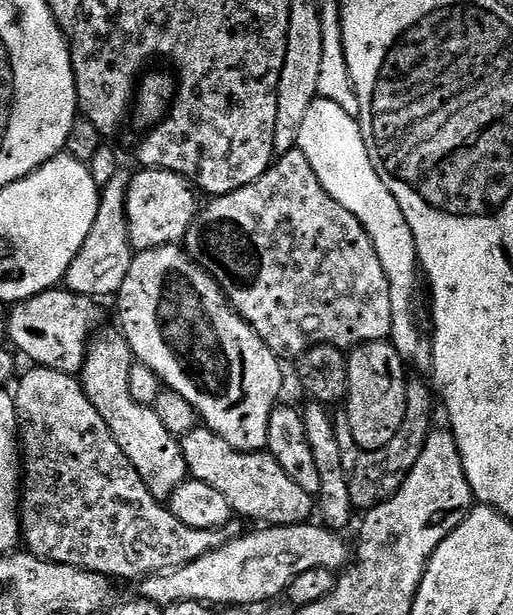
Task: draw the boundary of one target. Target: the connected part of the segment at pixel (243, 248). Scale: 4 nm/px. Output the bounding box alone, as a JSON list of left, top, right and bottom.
[183,148,393,359]

